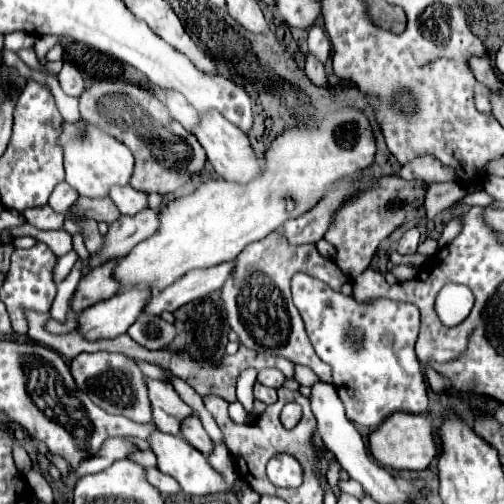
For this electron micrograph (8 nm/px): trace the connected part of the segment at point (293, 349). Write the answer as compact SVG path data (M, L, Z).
M278 231L268 237L248 245L240 257L236 257L236 271L222 287L222 305L226 311L228 325L240 337L240 343L258 353L278 353L280 357L310 367L322 381L332 383L332 369L320 361L306 337L302 317L298 309L294 309L290 297L290 281L296 273L308 273L338 293L352 295L352 279L342 273L342 269L332 261L318 253L316 245L288 245Z

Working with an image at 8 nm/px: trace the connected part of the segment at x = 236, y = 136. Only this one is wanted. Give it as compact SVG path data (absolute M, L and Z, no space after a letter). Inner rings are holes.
M206 111L198 115L198 123L194 125L194 135L200 141L200 145L204 147L208 161L212 163L214 171L218 175L222 175L228 181L250 181L252 177L256 177L260 173L260 165L258 159L250 147L248 137L244 135L242 129L238 129L236 125L232 125L230 121L226 121L220 113L216 111Z

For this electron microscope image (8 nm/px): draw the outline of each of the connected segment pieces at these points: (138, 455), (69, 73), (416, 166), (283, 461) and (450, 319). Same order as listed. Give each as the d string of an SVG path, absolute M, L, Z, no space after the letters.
M132 451L128 459L142 467L156 467L156 455L152 451Z
M64 61L62 69L60 69L60 73L58 73L58 79L60 79L60 87L64 89L66 95L70 95L70 97L80 97L80 95L82 95L82 91L84 91L84 81L82 81L80 71L78 71L72 63Z
M420 157L412 163L404 165L404 179L424 179L430 183L442 183L442 181L454 181L454 171L450 167L444 167L434 157Z
M276 455L268 463L268 477L280 487L298 487L302 483L302 467L290 455Z
M446 284L436 297L436 315L446 327L460 325L474 305L474 295L464 285Z

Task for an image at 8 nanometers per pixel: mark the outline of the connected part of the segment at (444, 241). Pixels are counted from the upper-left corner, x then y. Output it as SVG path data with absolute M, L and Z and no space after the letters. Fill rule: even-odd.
M454 219L454 221L450 221L450 223L444 227L444 231L442 231L442 237L440 237L438 245L440 245L440 247L448 245L448 243L458 235L458 233L460 233L460 219Z

